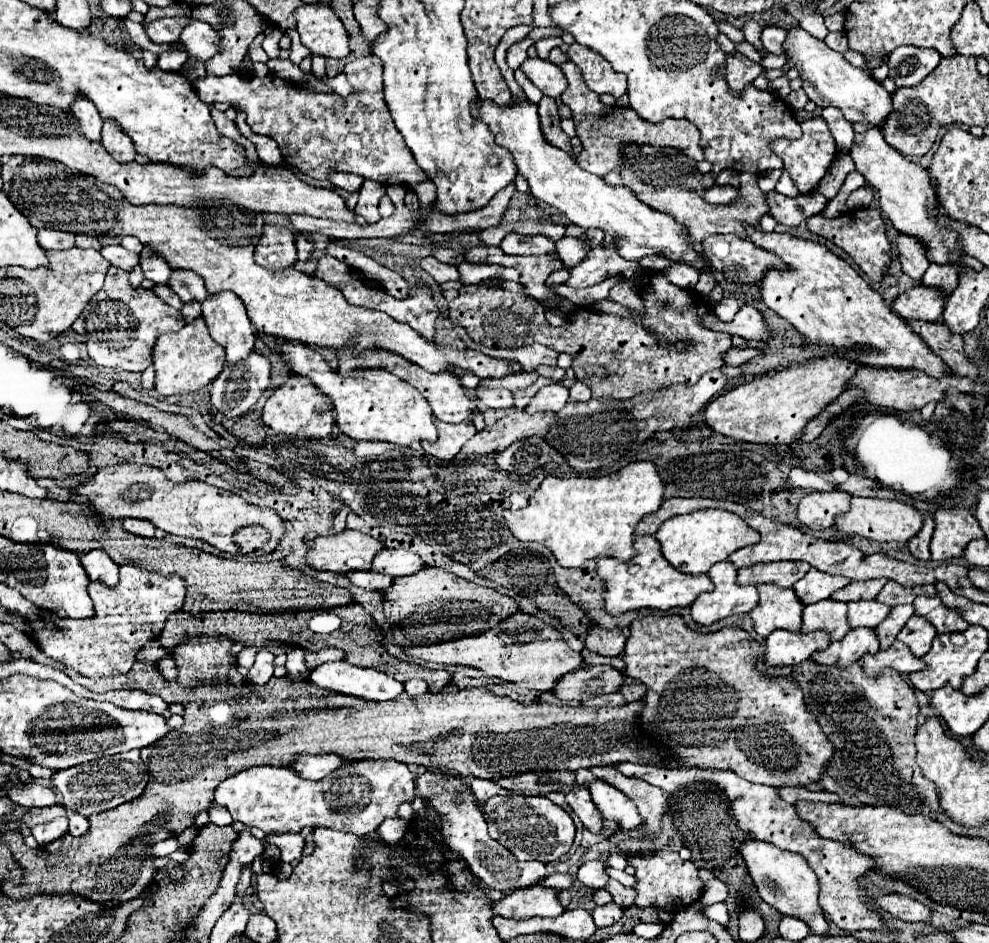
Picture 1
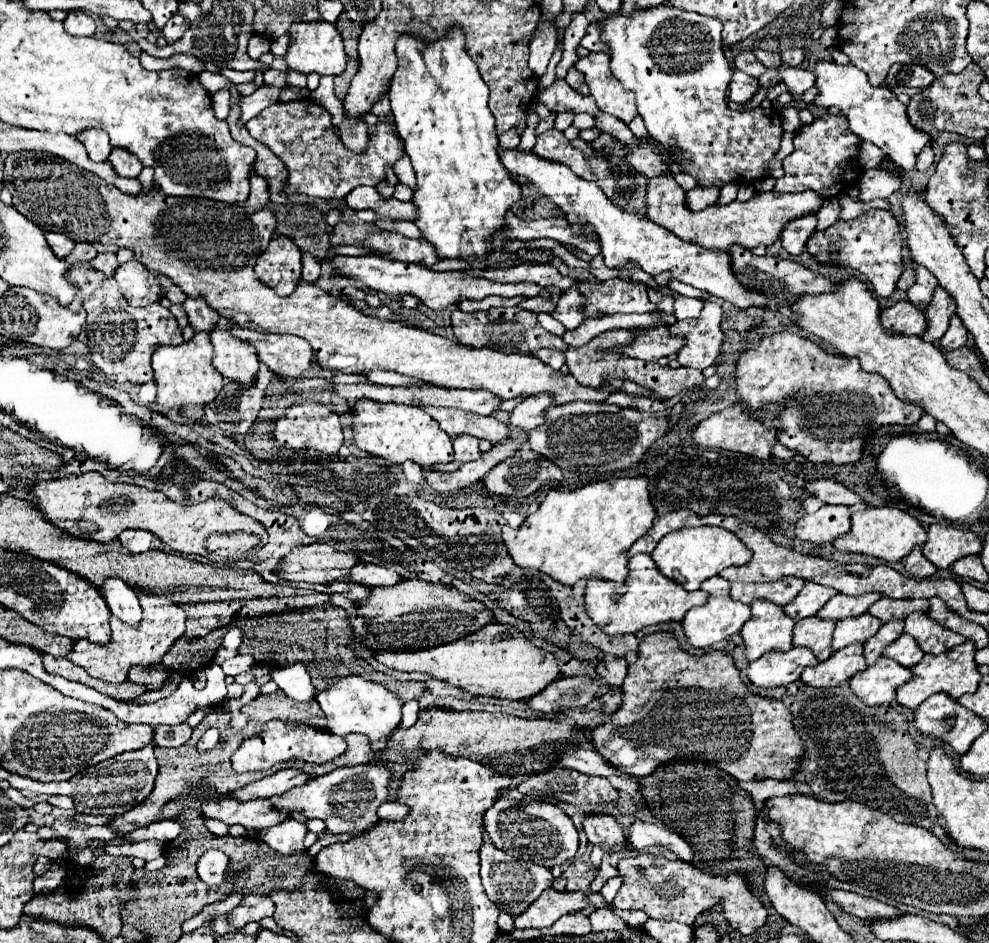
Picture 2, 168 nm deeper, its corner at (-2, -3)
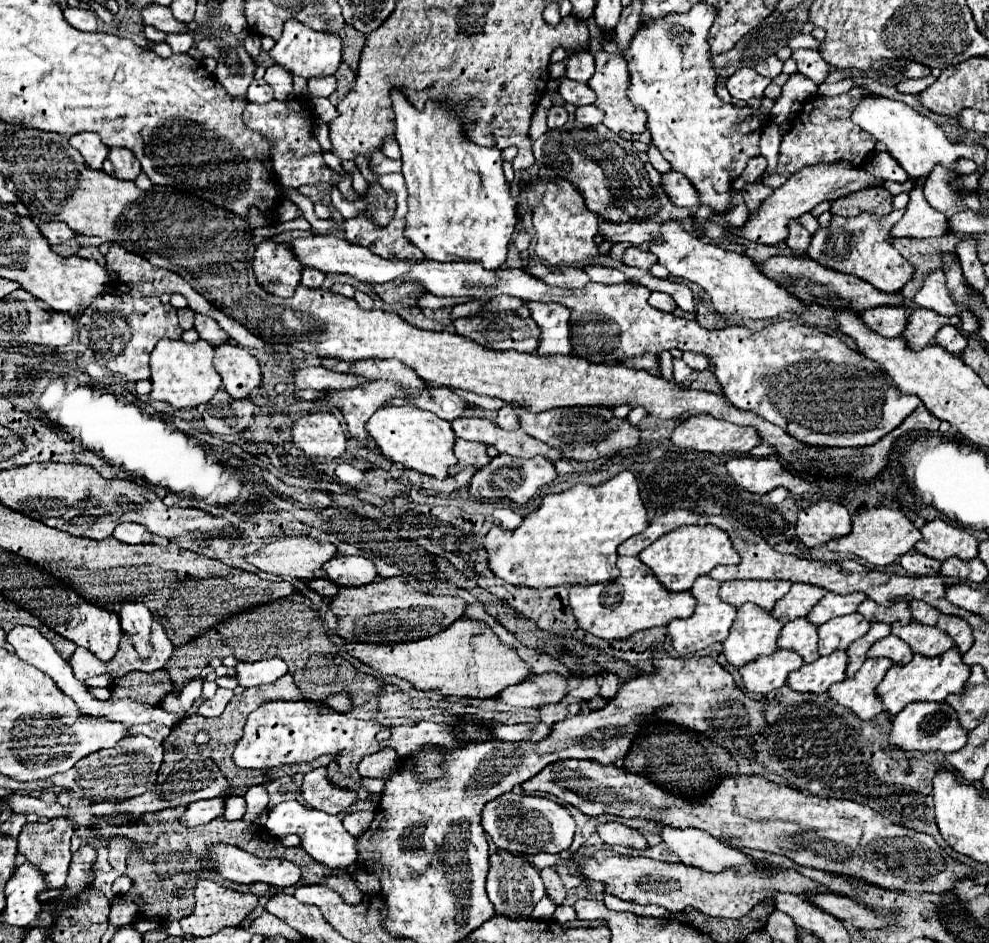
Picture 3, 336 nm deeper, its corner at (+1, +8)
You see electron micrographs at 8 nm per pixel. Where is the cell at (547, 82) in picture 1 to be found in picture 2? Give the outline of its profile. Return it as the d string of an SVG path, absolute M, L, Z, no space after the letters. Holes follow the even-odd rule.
M556 80L554 86L544 88L540 92L538 100L542 104L546 104L550 108L550 112L572 112L572 114L586 112L590 116L596 116L600 112L600 108L596 108L596 102L592 100L592 96L582 96L582 94L574 92L566 84L566 80Z

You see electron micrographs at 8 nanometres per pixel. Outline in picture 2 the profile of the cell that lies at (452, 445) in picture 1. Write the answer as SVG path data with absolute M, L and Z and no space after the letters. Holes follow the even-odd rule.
M458 436L458 438L454 438L454 452L456 452L454 462L452 464L440 464L440 466L436 466L436 470L454 472L462 464L472 462L472 460L478 460L482 456L482 452L478 448L478 440L474 436Z

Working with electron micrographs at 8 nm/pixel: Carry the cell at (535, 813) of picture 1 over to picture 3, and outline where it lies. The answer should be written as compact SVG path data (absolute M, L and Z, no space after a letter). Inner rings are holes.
M513 791L503 793L501 797L489 801L483 807L481 825L497 847L507 849L511 853L523 853L523 855L535 855L541 851L557 855L561 851L567 851L575 833L575 821L567 811L567 807L547 797L517 795Z

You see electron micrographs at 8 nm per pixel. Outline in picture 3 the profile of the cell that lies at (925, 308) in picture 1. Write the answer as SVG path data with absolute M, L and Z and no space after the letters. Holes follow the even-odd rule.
M883 305L877 309L867 309L861 313L861 319L883 337L897 337L905 331L909 309L905 305Z

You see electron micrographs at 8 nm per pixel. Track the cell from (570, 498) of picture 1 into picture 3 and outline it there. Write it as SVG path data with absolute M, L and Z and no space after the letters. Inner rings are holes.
M621 471L603 485L577 483L575 487L569 487L563 493L545 495L543 503L533 513L529 513L517 529L507 531L499 525L491 527L491 531L485 535L485 549L489 553L491 571L509 585L527 585L543 589L565 583L571 585L607 583L613 581L619 573L617 547L625 539L645 531L647 525L649 525L647 509L639 497L639 483L631 471Z

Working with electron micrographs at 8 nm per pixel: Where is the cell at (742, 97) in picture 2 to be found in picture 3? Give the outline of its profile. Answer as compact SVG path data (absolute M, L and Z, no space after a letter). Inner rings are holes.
M745 67L745 69L737 69L733 77L727 79L727 89L731 97L749 101L751 97L763 97L763 91L769 83L771 83L769 77L761 77L755 69Z

